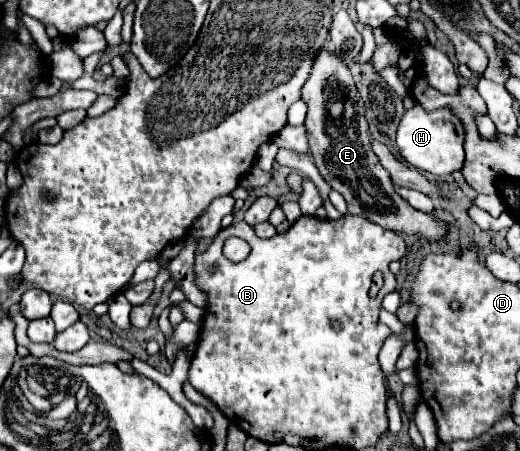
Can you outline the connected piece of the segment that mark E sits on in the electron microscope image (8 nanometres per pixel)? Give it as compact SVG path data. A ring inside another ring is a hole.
M326 51L316 57L312 75L302 91L302 99L308 103L304 127L310 141L310 155L314 157L314 163L330 189L338 191L346 199L350 215L366 217L384 229L402 231L408 235L416 233L430 241L446 235L444 223L436 221L432 215L408 207L408 203L396 195L392 181L388 181L388 173L384 173L384 167L380 167L380 161L372 155L372 137L364 117L364 101L356 91L348 67L338 57Z

